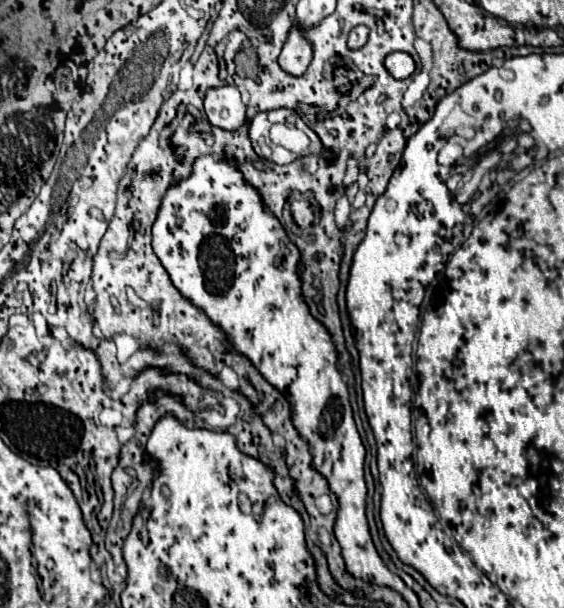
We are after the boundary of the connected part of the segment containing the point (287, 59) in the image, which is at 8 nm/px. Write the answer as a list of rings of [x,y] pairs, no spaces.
[[[298,30],[290,32],[290,38],[284,44],[278,62],[286,74],[302,76],[306,72],[308,64],[312,62],[312,46],[310,42],[306,42],[306,38],[302,38],[302,32]]]

